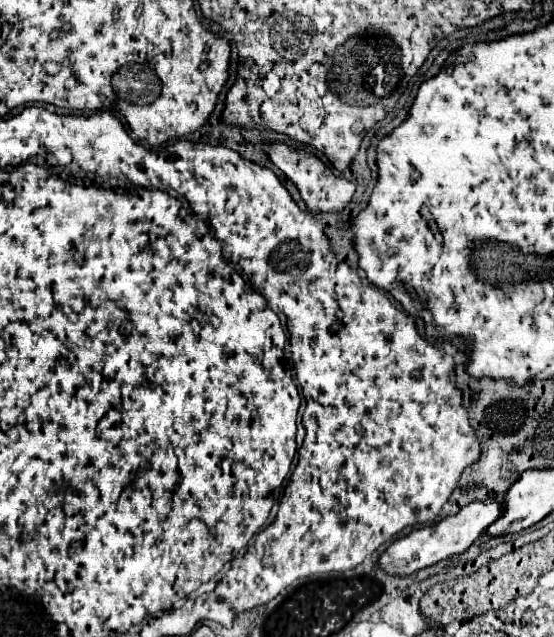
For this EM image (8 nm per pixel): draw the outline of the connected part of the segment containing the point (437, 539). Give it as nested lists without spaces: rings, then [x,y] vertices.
[[[486,497],[482,501],[470,503],[466,507],[462,507],[456,515],[444,517],[442,521],[434,523],[432,527],[422,527],[422,529],[414,529],[410,535],[394,541],[382,555],[378,567],[384,569],[388,575],[410,575],[418,569],[424,569],[428,565],[434,565],[442,559],[448,559],[452,555],[460,555],[464,553],[476,539],[480,533],[484,533],[500,515],[502,515],[502,497]]]

